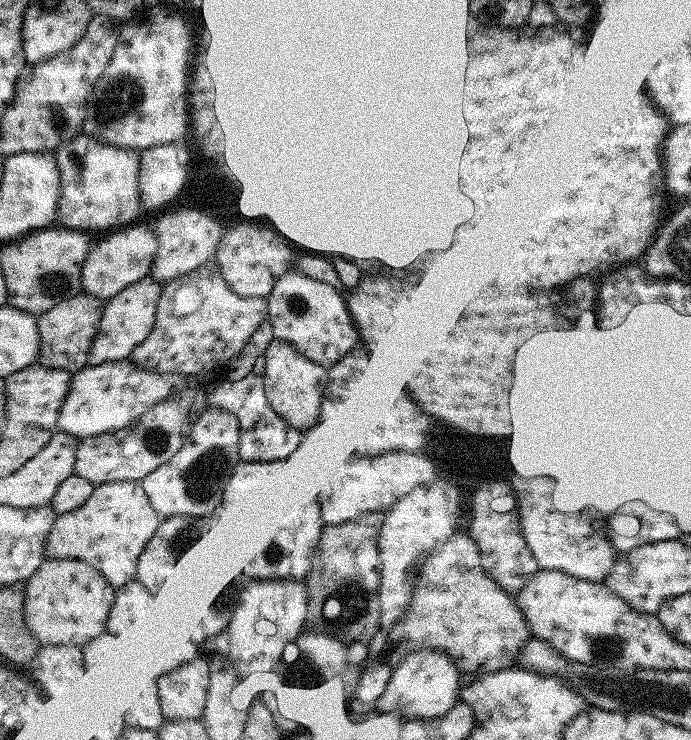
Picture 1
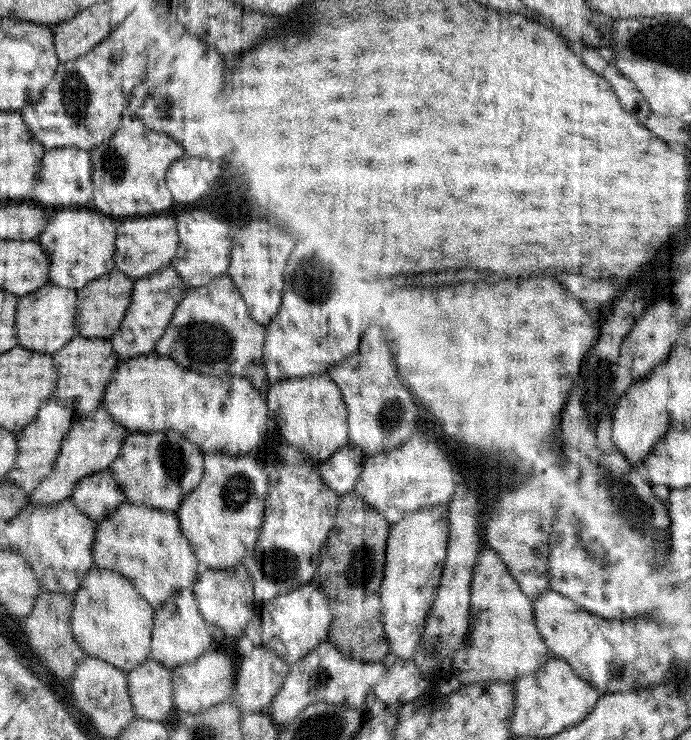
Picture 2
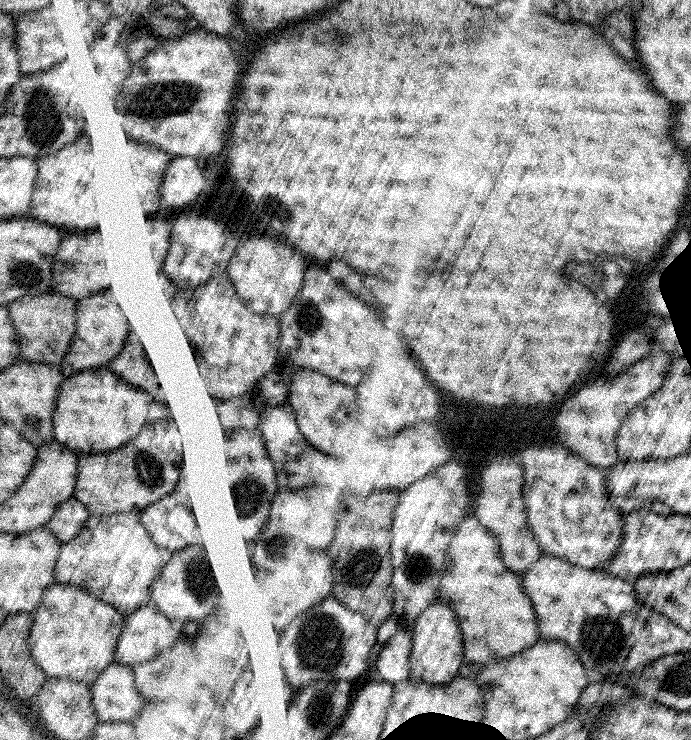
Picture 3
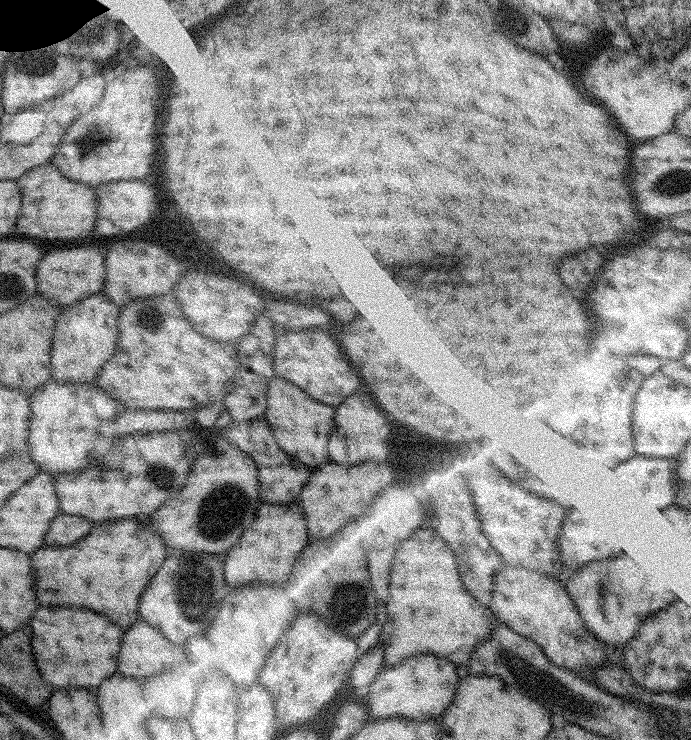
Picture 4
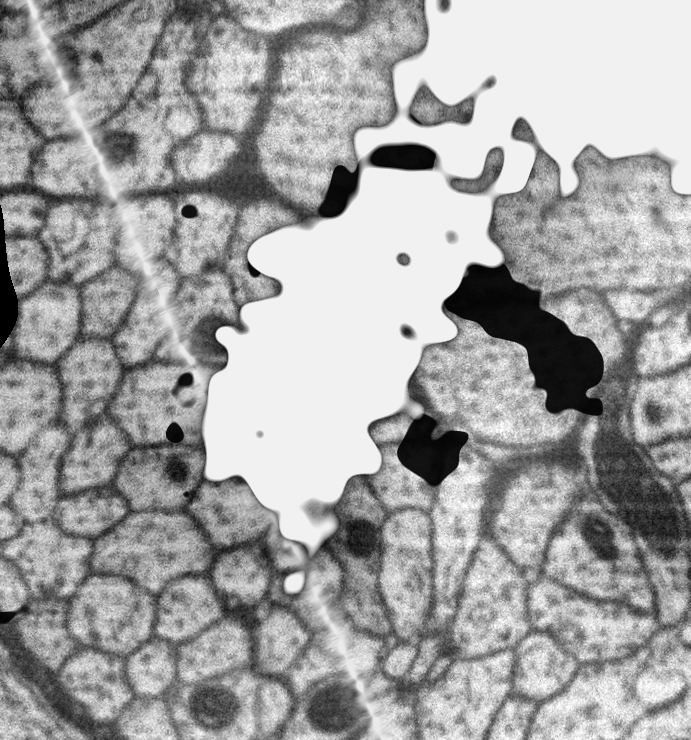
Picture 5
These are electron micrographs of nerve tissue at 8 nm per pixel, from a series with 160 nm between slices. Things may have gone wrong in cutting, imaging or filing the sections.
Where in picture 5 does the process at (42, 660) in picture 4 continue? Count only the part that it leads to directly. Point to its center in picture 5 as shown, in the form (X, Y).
(108, 614)

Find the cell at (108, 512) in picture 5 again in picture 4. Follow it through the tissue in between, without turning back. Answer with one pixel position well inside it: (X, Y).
(66, 530)

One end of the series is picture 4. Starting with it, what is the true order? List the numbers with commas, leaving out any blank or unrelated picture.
4, 1, 3, 2, 5

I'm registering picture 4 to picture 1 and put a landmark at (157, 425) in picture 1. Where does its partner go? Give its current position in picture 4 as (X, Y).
(158, 458)

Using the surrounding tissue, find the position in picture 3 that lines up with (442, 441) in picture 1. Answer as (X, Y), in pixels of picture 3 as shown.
(441, 412)

